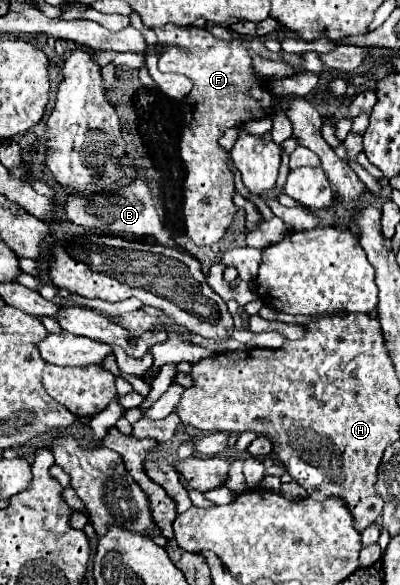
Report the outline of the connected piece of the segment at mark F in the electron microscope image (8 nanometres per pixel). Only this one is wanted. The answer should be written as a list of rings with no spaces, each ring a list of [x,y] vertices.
[[[164,24],[160,28],[154,28],[154,32],[166,46],[164,54],[158,58],[158,70],[184,74],[194,82],[194,88],[184,102],[186,126],[180,138],[180,156],[188,172],[184,182],[184,222],[186,234],[194,244],[210,246],[224,236],[236,214],[236,206],[232,202],[234,180],[226,164],[226,160],[230,160],[230,154],[218,146],[218,138],[224,134],[224,130],[234,128],[238,122],[268,116],[272,106],[278,102],[276,94],[256,78],[248,50],[254,50],[268,60],[286,60],[296,68],[302,66],[302,56],[282,50],[270,52],[260,40],[236,38],[232,42],[224,42],[214,38],[206,28],[180,28],[174,24]]]

